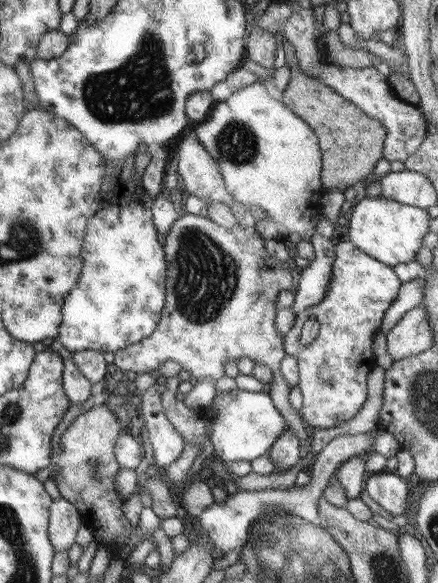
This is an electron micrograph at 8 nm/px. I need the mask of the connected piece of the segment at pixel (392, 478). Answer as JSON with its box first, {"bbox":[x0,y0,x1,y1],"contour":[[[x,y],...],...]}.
{"bbox":[367,472,411,515],"contour":[[[395,472],[375,473],[367,478],[367,494],[391,515],[405,515],[411,486]]]}

